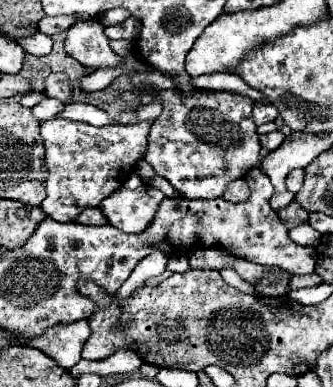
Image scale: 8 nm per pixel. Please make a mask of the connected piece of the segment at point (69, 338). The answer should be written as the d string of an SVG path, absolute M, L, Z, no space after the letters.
M79 320L73 324L49 328L45 334L29 340L29 346L45 352L61 368L73 368L81 360L81 348L89 338L89 334L91 334L89 322Z

